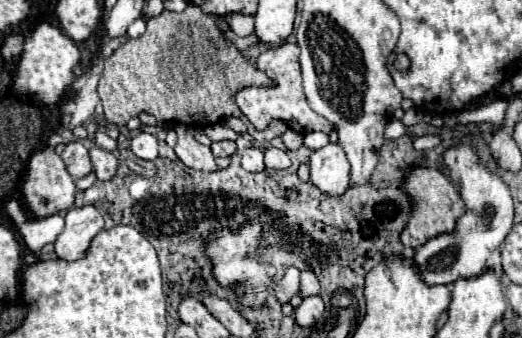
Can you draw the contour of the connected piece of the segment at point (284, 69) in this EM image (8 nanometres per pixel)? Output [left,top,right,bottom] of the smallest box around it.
[233,42,335,134]

